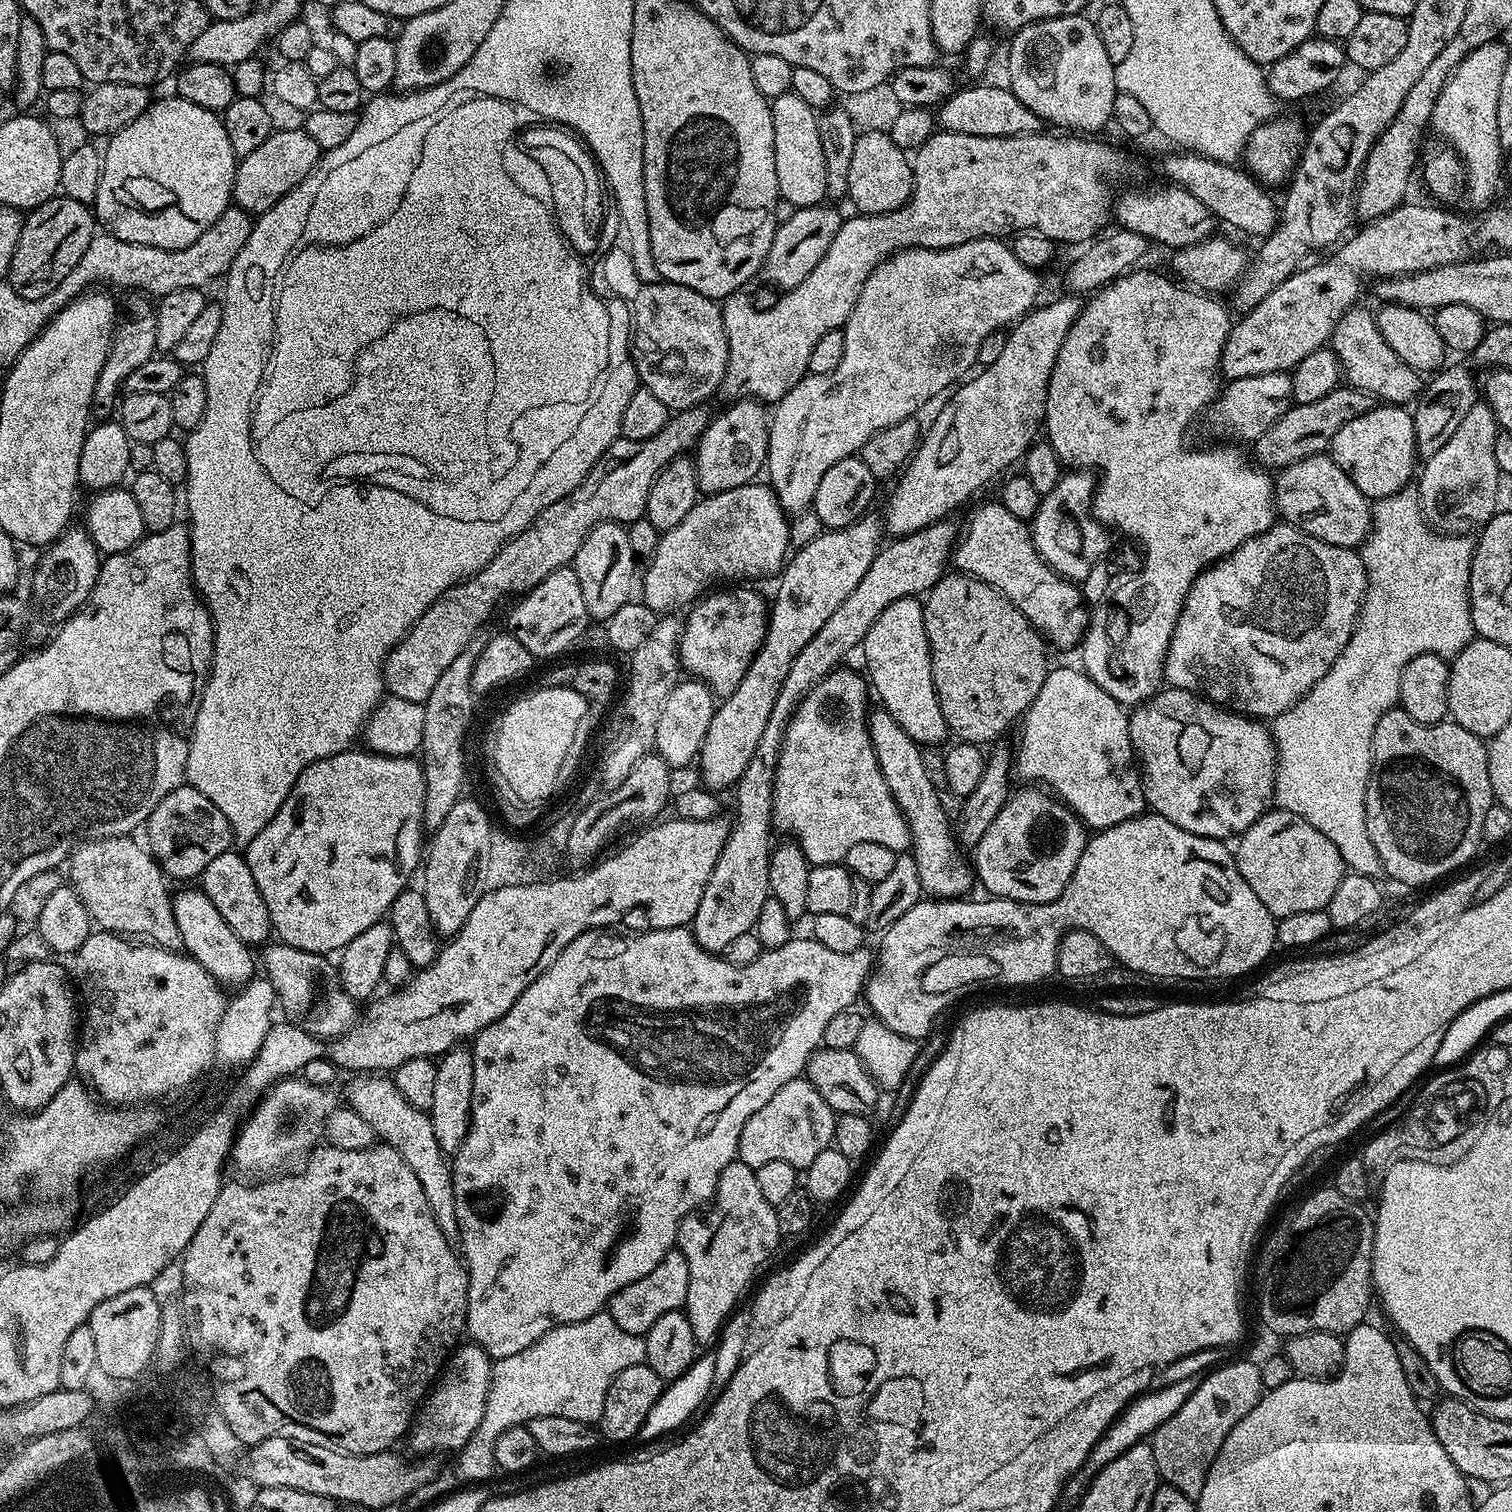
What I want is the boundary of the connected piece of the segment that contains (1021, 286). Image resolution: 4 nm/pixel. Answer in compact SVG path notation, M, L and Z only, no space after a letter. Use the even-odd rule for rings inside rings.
M1000 238L971 240L953 248L903 248L885 258L866 278L866 286L862 286L862 294L858 294L858 302L842 329L846 338L842 370L866 372L864 378L868 378L868 390L872 390L868 392L864 426L856 424L854 416L852 449L859 453L860 447L878 430L915 417L923 404L963 381L977 367L984 339L1007 329L1037 307L1041 299L1040 276L1037 269L1022 266L1011 247Z

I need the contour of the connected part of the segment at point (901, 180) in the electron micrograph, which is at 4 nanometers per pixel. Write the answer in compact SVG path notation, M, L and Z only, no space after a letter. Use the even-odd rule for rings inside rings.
M864 130L857 135L854 142L854 154L850 158L850 174L848 175L848 195L847 199L852 200L852 204L857 213L873 216L883 212L893 212L903 208L908 197L912 194L914 187L914 164L906 157L905 149L899 148L891 139L887 131Z

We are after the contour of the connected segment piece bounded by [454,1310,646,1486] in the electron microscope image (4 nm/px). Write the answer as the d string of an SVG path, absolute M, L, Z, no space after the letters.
M607 1311L596 1312L590 1318L573 1324L557 1324L544 1337L534 1341L526 1350L518 1354L510 1354L510 1358L495 1361L492 1366L492 1377L488 1382L486 1408L482 1410L478 1428L470 1434L470 1438L455 1453L456 1476L466 1480L473 1486L493 1479L496 1463L494 1462L494 1442L502 1430L515 1424L527 1425L528 1420L540 1415L557 1415L563 1418L578 1419L586 1424L599 1421L606 1394L610 1390L610 1382L626 1366L645 1363L646 1346L644 1336L626 1334L618 1322L608 1315Z

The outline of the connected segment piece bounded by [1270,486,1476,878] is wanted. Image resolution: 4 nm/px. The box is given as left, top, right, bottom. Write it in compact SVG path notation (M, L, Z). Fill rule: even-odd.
M1415 487L1403 488L1400 492L1394 493L1381 500L1375 501L1372 509L1372 531L1368 533L1367 540L1364 541L1359 549L1359 554L1364 559L1364 569L1368 575L1368 592L1364 596L1364 605L1360 608L1360 619L1356 629L1352 632L1350 642L1338 654L1332 669L1326 673L1315 684L1307 694L1290 710L1286 710L1282 715L1275 717L1270 731L1276 741L1276 790L1275 799L1282 802L1283 808L1306 818L1310 826L1322 830L1334 846L1338 846L1338 852L1342 854L1345 865L1351 871L1370 876L1373 878L1381 875L1380 859L1378 850L1374 850L1374 842L1370 842L1370 834L1366 830L1366 810L1364 809L1364 799L1368 789L1368 780L1372 777L1372 739L1374 738L1374 726L1382 714L1386 714L1391 708L1397 707L1400 698L1400 683L1402 682L1402 670L1406 670L1406 662L1410 658L1418 658L1418 654L1432 652L1436 656L1445 658L1455 658L1464 647L1474 639L1472 630L1472 598L1468 594L1468 583L1470 582L1470 568L1472 566L1472 555L1476 549L1473 537L1449 536L1443 532L1436 531L1428 523L1424 515L1424 507L1420 504L1420 494Z

